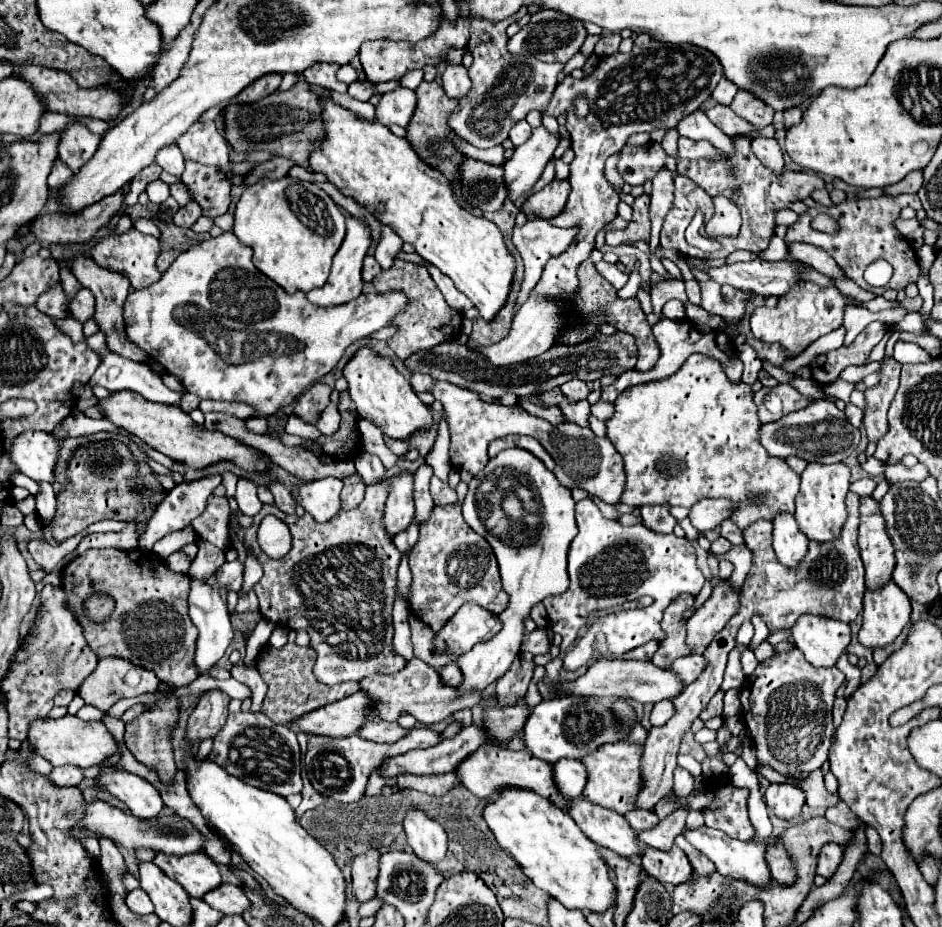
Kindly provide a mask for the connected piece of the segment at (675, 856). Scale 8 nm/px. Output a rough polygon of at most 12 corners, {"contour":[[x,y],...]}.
{"contour":[[645,849],[643,869],[663,885],[693,877],[685,853]]}

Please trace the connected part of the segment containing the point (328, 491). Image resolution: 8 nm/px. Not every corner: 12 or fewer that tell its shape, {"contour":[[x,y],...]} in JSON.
{"contour":[[335,477],[303,483],[297,503],[325,523],[341,509],[343,481]]}

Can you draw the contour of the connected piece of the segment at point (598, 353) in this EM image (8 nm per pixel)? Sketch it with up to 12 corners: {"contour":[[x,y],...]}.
{"contour":[[617,331],[491,367],[455,341],[403,365],[493,399],[621,375],[635,337]]}

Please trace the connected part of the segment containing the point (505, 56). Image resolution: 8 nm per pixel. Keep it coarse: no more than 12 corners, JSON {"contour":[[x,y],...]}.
{"contour":[[473,20],[469,93],[449,127],[473,147],[543,113],[561,63],[509,53],[507,27]]}

